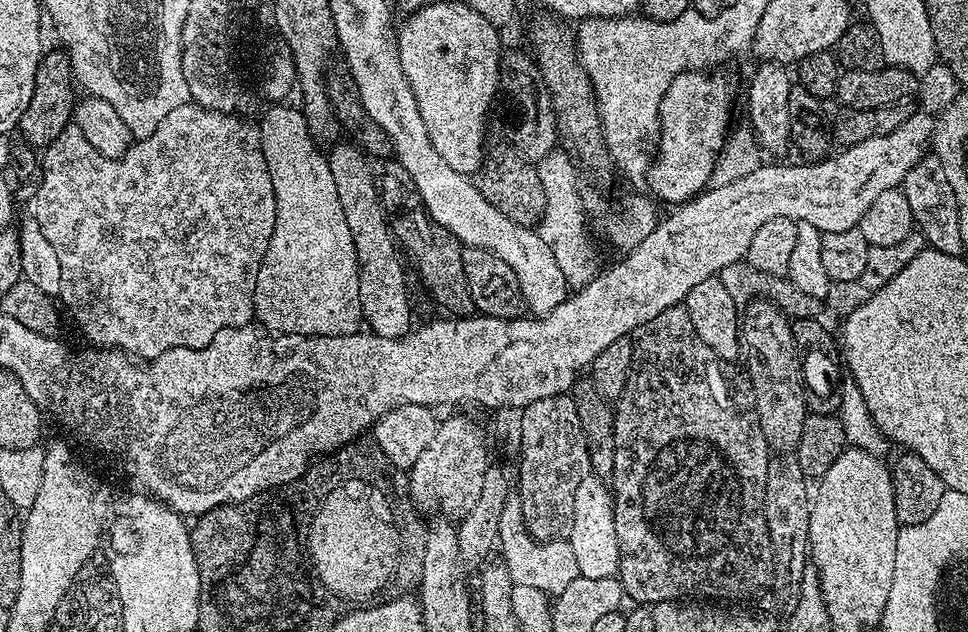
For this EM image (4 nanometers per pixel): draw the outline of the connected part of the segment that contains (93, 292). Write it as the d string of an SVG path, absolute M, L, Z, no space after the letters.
M189 102L170 110L162 126L154 134L137 139L121 160L106 158L86 142L82 130L70 126L54 138L42 152L42 171L35 185L36 212L34 219L50 241L50 246L58 250L58 262L62 262L62 286L59 303L76 319L76 324L89 336L93 345L101 348L118 348L133 358L147 362L166 354L175 348L204 348L214 342L214 334L227 328L242 328L254 320L256 303L256 283L258 270L263 266L268 247L276 225L276 199L274 182L262 154L260 129L248 120L226 112L215 112L213 108L203 108L198 103Z

